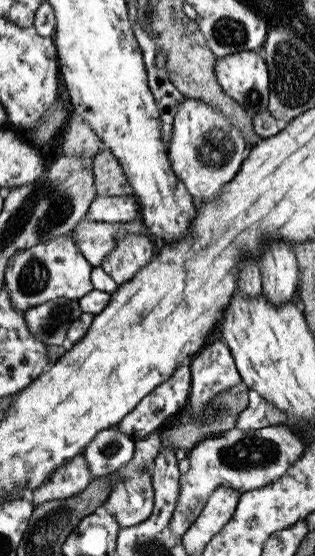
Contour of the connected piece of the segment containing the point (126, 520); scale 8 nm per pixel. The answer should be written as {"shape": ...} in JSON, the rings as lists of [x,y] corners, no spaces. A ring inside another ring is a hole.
{"shape":[[[152,432],[148,438],[134,442],[134,458],[122,466],[116,476],[122,480],[120,484],[114,484],[108,500],[104,506],[100,506],[100,512],[112,512],[118,518],[118,524],[122,528],[144,524],[154,514],[154,502],[156,502],[156,490],[154,490],[154,476],[152,476],[152,462],[162,452],[160,444],[160,432]]]}

